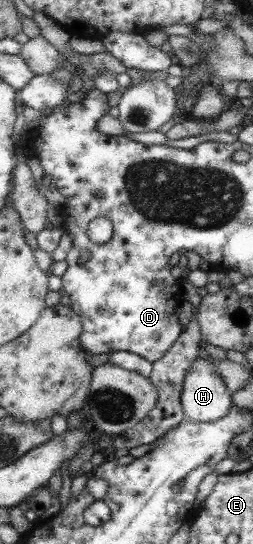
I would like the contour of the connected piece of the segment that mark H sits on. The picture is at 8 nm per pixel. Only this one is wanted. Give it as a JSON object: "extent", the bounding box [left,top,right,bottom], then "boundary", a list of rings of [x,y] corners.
{"extent":[180,359,232,422],"boundary":[[[193,359],[185,374],[180,403],[188,422],[213,422],[228,415],[232,402],[211,360]]]}

